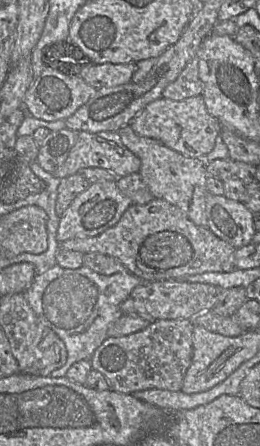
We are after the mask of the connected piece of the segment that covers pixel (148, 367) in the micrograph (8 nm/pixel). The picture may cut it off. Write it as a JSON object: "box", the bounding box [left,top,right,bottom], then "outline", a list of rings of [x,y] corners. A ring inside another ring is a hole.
{"box":[90,319,193,394],"outline":[[[190,319],[156,320],[145,329],[122,337],[108,337],[90,359],[93,370],[103,374],[111,389],[132,394],[148,389],[180,391],[193,357]]]}

